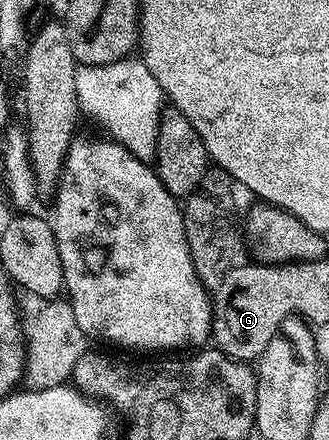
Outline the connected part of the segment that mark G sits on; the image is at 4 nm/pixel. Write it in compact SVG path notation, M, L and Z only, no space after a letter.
M293 264L256 265L234 265L215 294L212 341L222 354L246 364L260 358L267 344L278 337L283 320L294 313L303 277L302 271Z

